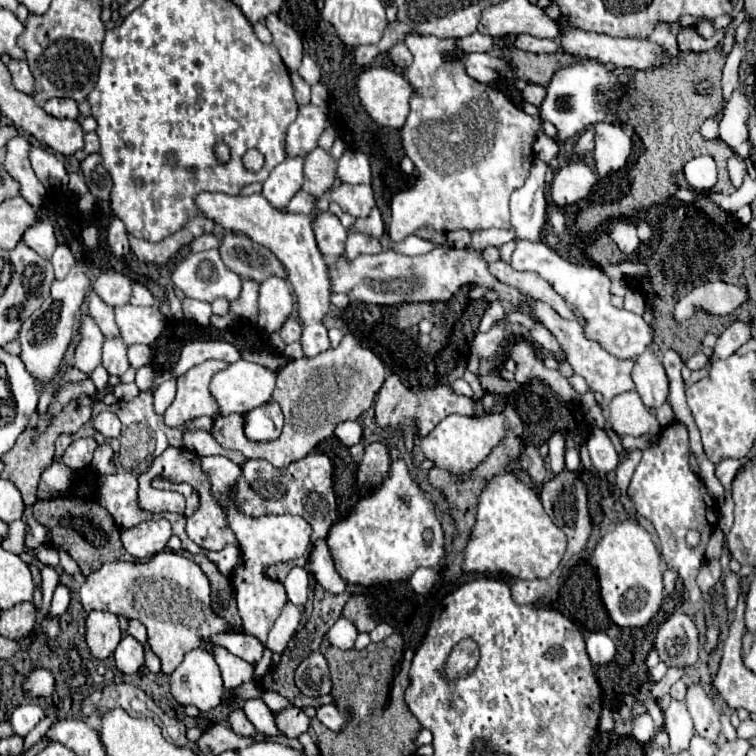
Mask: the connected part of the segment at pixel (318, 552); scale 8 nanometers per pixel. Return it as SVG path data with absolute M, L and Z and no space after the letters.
M326 540L316 542L316 550L312 550L310 560L306 564L306 570L314 574L314 578L322 584L322 588L330 594L344 594L346 592L346 582L338 576L330 550L326 548Z

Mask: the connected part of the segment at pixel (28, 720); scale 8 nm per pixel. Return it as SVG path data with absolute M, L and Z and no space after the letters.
M22 704L12 712L10 724L12 724L14 732L24 738L42 718L44 718L44 712L38 704Z

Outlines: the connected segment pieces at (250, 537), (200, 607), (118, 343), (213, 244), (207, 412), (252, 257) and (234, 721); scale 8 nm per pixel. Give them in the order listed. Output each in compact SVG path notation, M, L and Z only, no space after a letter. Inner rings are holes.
M226 504L226 508L228 508L230 528L234 530L234 534L240 540L240 546L242 546L242 562L236 568L236 572L230 576L232 586L236 590L238 612L244 622L244 632L252 634L260 642L264 642L272 624L280 616L282 606L288 600L282 584L276 580L270 580L264 574L264 570L270 564L300 558L310 544L310 524L306 524L306 520L302 520L300 516L290 516L290 514L250 518L250 516L240 514L236 508L230 508L230 504Z
M158 552L146 562L114 562L104 564L98 572L90 574L80 588L80 602L86 612L90 610L108 610L116 616L140 620L148 628L148 646L156 652L162 664L162 674L172 674L174 668L182 662L182 656L192 648L204 648L210 652L212 644L202 638L212 636L214 632L226 632L226 620L214 616L210 608L210 582L206 574L188 558L174 552Z
M106 338L102 350L102 366L108 370L110 376L122 376L128 370L126 358L126 344L120 338Z
M202 234L202 236L198 236L198 238L194 238L192 240L192 244L190 244L190 248L192 248L192 252L202 252L202 250L210 250L210 248L218 248L218 238L214 236L214 234Z
M206 360L182 374L178 378L176 398L163 415L165 424L176 428L184 425L190 418L216 416L218 406L214 396L210 396L208 384L212 376L226 366L228 364L222 360Z
M226 234L220 244L220 258L228 270L238 274L242 280L262 282L268 276L282 276L286 272L280 260L262 244L256 244L246 234Z
M234 708L230 712L230 726L242 738L252 738L256 734L256 728L252 726L252 722L244 716L244 712L240 708Z

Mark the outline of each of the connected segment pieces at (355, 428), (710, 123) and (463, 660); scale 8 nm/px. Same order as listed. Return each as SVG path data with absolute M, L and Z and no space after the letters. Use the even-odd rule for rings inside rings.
M342 422L336 428L336 436L342 440L342 444L354 446L362 438L362 426L358 422Z
M708 118L708 120L700 126L700 134L702 134L702 138L706 138L706 140L712 140L718 137L719 124L716 122L715 118Z
M466 638L458 642L446 662L446 676L466 676L478 664L478 646L474 640Z

